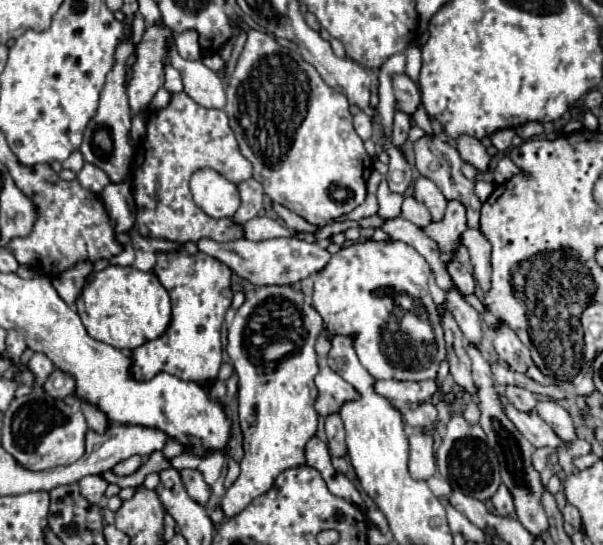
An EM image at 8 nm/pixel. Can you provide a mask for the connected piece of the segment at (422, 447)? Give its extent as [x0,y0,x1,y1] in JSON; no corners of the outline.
[409,430,435,480]

